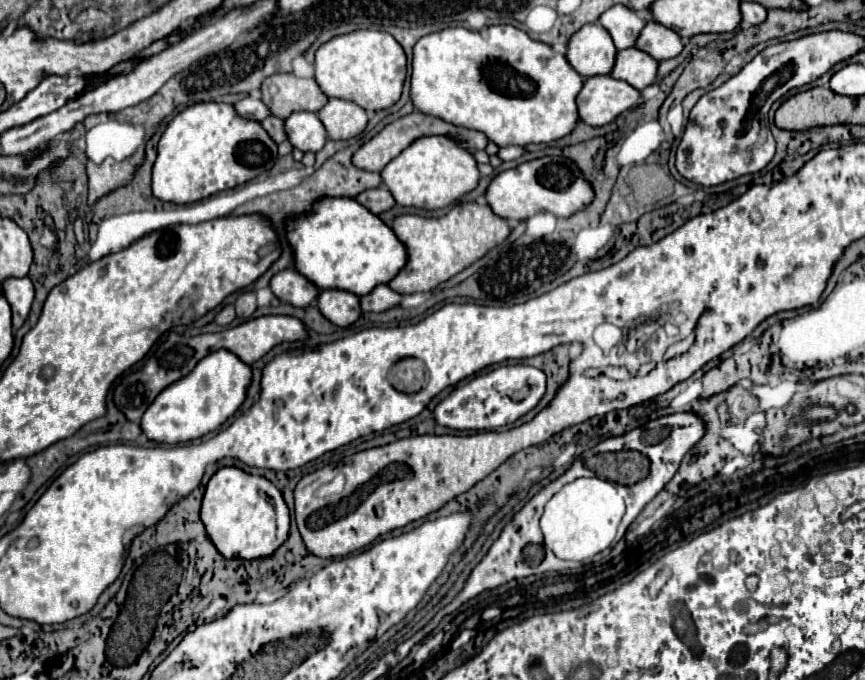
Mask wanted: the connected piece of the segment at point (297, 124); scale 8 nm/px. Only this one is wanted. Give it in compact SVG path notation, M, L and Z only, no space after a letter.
M292 112L284 120L290 144L302 152L318 152L326 144L326 128L314 112Z

